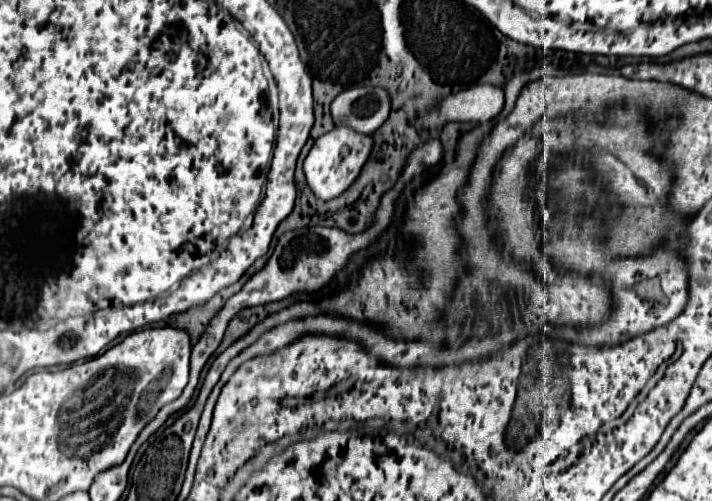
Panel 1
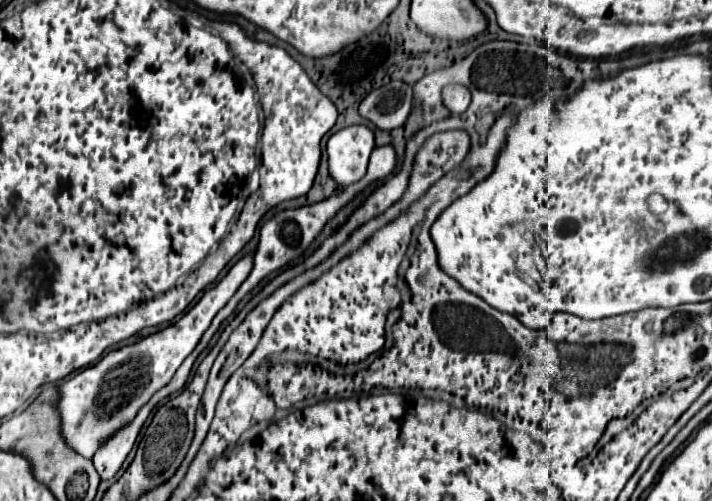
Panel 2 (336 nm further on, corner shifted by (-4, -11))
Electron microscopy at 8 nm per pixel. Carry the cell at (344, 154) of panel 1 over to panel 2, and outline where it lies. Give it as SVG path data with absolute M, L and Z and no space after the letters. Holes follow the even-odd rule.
M352 125L334 133L326 145L330 177L340 187L360 181L374 147L374 133L366 125Z

